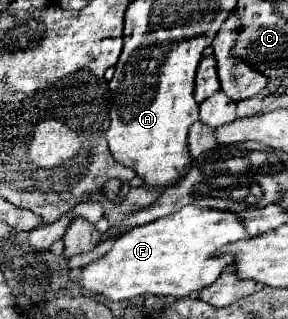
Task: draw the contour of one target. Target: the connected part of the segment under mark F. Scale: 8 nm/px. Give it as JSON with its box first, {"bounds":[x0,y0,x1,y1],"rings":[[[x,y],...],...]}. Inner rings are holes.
{"bounds":[79,206,249,302],"rings":[[[185,206],[177,214],[135,226],[121,234],[113,248],[101,258],[81,268],[79,282],[85,290],[101,294],[111,302],[131,300],[135,296],[189,296],[217,280],[227,264],[233,262],[231,254],[215,256],[215,252],[229,244],[249,238],[233,212]]]}

